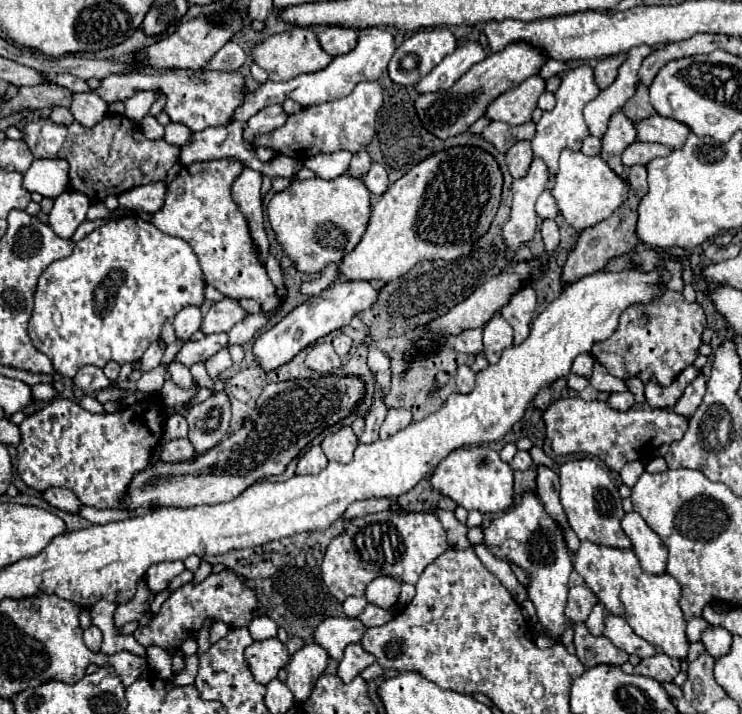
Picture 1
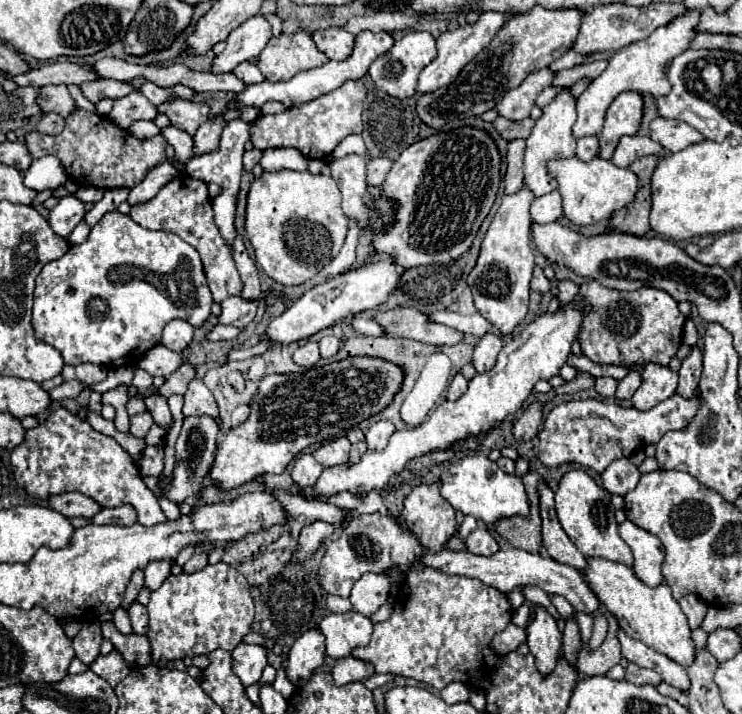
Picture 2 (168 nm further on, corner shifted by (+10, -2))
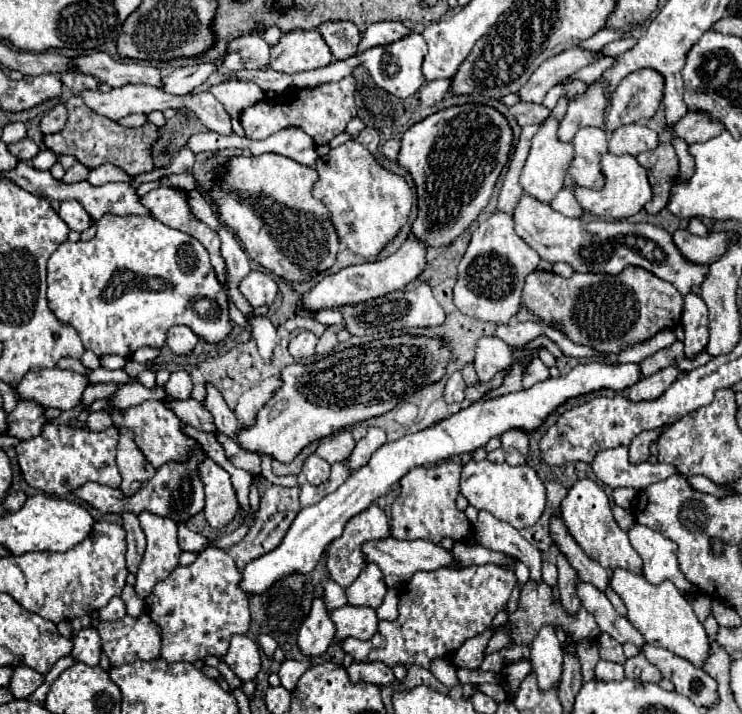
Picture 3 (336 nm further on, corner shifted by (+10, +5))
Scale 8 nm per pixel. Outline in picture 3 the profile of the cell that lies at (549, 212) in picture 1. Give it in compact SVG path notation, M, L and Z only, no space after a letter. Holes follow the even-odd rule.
M568 188L560 190L560 192L558 192L558 196L550 202L550 206L552 206L554 210L562 212L564 216L572 216L572 218L580 218L580 216L584 214L582 206L578 204L578 200L574 198L574 194L572 194Z

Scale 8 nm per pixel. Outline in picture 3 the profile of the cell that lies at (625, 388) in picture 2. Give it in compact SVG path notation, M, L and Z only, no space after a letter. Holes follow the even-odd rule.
M676 340L672 346L664 348L664 350L658 350L656 354L644 358L640 362L640 368L642 368L642 374L644 376L650 376L662 368L668 368L668 366L676 366L676 360L678 358L684 358L684 342Z

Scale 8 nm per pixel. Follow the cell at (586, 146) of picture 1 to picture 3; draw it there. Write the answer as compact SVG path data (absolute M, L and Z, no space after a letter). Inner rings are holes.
M580 128L572 140L574 158L568 164L564 188L604 188L604 174L600 168L602 156L608 152L608 134L604 128Z

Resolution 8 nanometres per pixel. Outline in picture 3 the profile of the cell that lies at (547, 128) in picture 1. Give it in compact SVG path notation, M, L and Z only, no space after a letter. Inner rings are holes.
M548 118L546 122L542 122L538 134L532 140L532 148L530 148L530 154L526 158L526 164L520 176L520 184L524 192L544 204L550 204L554 196L558 194L558 190L562 188L562 176L566 174L566 164L570 162L570 156L572 156L572 144L560 142L556 132L558 132L558 120Z

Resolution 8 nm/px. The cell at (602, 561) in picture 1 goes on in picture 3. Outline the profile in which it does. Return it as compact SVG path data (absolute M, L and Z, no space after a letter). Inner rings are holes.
M612 570L610 586L624 600L624 604L628 608L628 620L634 624L634 628L638 628L642 632L642 636L646 638L648 644L666 648L666 650L686 658L694 666L702 666L706 662L706 658L710 656L708 634L706 634L702 622L696 618L688 598L670 580L654 586L640 574L632 574L628 570Z

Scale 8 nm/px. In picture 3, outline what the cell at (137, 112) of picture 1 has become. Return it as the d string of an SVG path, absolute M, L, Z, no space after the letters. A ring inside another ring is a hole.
M216 60L212 64L198 64L198 66L186 66L186 68L178 68L174 70L168 78L164 78L164 90L170 94L186 94L192 92L194 88L198 88L218 66L222 64L222 60Z

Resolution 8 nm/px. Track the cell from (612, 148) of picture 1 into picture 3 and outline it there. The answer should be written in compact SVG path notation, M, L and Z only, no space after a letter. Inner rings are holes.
M652 68L628 74L612 94L612 108L606 114L606 130L614 132L624 124L652 118L664 96L664 76Z

